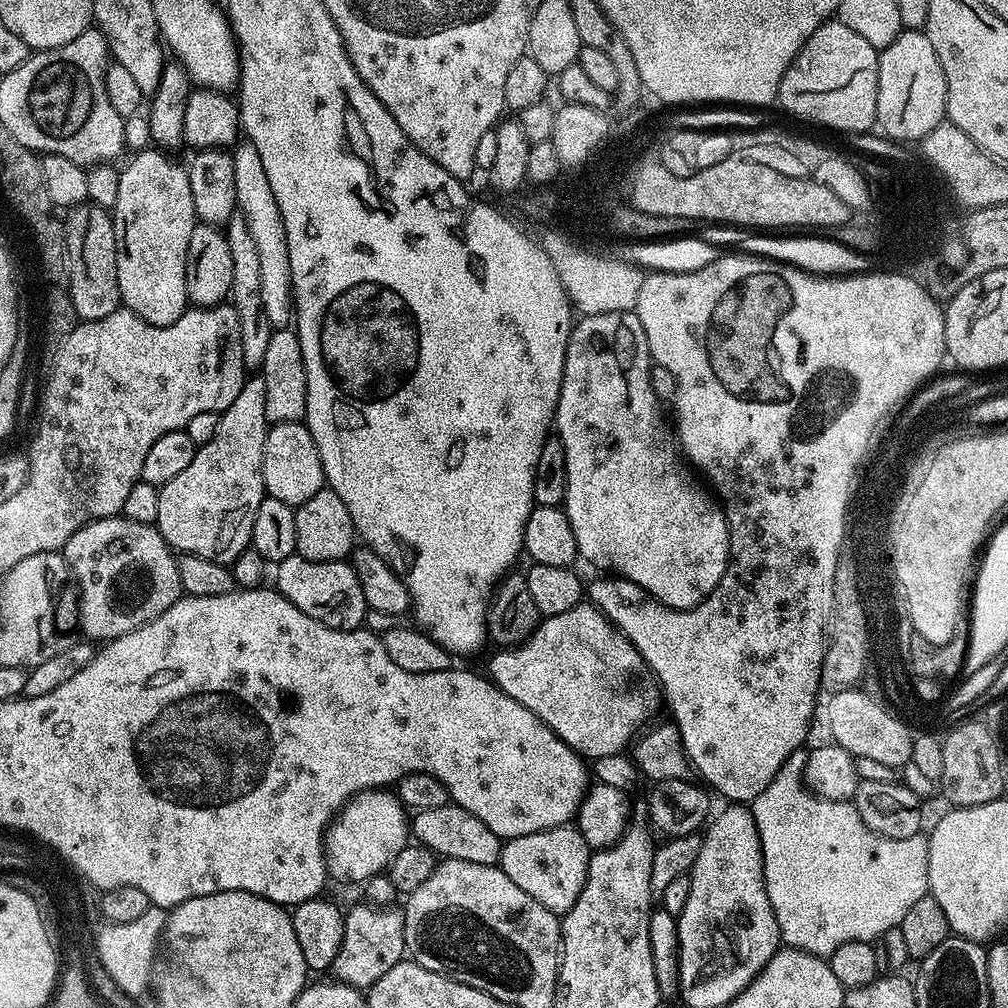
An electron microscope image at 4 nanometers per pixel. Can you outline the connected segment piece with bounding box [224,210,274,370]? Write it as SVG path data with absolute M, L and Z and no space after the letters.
M239 210L228 219L224 233L230 246L230 254L234 258L230 306L236 311L238 318L242 358L245 369L256 370L259 369L262 358L266 358L266 342L270 342L274 331L262 306L262 269L258 267L258 246L250 234L250 226L246 226L246 218Z

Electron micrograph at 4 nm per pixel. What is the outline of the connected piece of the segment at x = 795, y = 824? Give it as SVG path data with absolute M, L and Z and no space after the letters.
M793 754L783 766L776 771L776 776L761 792L756 793L755 800L751 801L750 809L756 822L756 828L760 835L761 854L764 862L764 885L766 894L770 898L772 907L772 918L775 927L785 936L787 943L792 946L806 945L807 951L815 952L821 958L831 957L841 943L839 936L840 927L843 924L856 923L860 928L888 928L899 925L906 910L918 902L929 891L928 887L928 841L923 835L905 837L902 840L891 840L889 836L879 836L876 832L870 831L862 822L862 818L856 813L855 803L848 800L825 800L809 790L798 779L798 773L802 768L802 760L799 755Z

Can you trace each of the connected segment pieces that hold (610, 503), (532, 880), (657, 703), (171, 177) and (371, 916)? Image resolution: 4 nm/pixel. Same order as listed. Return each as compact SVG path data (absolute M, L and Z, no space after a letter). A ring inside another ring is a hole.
M612 312L581 315L579 319L573 323L572 332L568 336L564 377L554 421L555 429L564 443L568 475L562 507L568 513L568 521L574 530L576 551L590 563L600 568L609 568L612 571L609 573L619 574L633 584L639 584L658 598L661 605L687 610L700 603L701 594L712 591L728 567L728 523L724 521L723 511L710 495L709 489L703 483L696 484L697 477L686 467L680 452L672 456L672 452L640 448L640 444L636 444L636 436L632 436L632 432L636 432L632 422L646 424L650 430L656 430L656 426L666 428L664 412L660 410L658 396L650 378L650 368L653 368L654 361L649 354L646 332L636 312L623 313L624 327L631 337L631 358L630 362L627 361L627 368L624 364L616 368L622 356L615 346L616 320L612 320ZM624 370L626 377L620 380L620 373Z
M561 826L515 836L503 845L498 864L515 884L526 890L526 894L542 902L542 906L551 912L563 914L574 906L578 894L584 888L589 855L588 843L582 838L579 828Z
M578 603L566 610L566 614L541 619L529 640L496 650L500 652L493 654L486 672L496 687L529 708L571 748L585 757L599 758L617 755L623 749L620 747L645 727L643 724L662 708L662 693L632 639L620 631L595 603L588 603Z
M149 146L143 150L137 151L136 156L124 168L124 173L120 176L120 181L116 184L116 201L110 204L110 215L112 225L114 226L114 238L116 239L116 269L118 270L118 286L120 287L120 298L123 307L129 312L133 312L135 316L140 316L147 324L153 324L161 328L162 326L170 326L177 318L183 314L189 307L190 301L188 291L186 290L186 250L190 242L190 234L196 229L198 217L194 210L194 198L190 194L190 178L188 177L188 169L182 163L175 164L168 158L169 153L155 146Z
M356 904L347 909L344 918L342 946L334 958L330 972L337 981L351 984L357 989L367 989L375 980L390 970L399 960L405 959L404 914L399 907Z

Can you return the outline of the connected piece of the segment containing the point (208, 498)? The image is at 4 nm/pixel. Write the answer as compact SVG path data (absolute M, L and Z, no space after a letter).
M258 374L249 375L238 398L234 398L232 405L224 409L214 438L199 445L190 466L186 466L182 474L170 478L170 482L160 488L158 518L154 526L160 531L160 538L165 545L177 553L200 556L203 560L214 560L225 566L231 565L238 554L249 547L256 526L256 511L263 504L266 495L262 462L269 427L264 401L264 380Z

